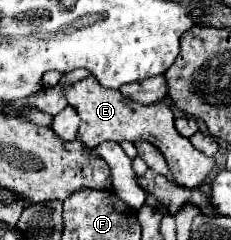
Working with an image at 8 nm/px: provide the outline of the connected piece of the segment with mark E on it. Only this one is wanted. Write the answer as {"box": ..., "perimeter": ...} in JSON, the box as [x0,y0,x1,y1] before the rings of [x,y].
{"box":[66,77,214,187],"perimeter":[[[86,77],[78,83],[74,83],[72,87],[66,89],[66,99],[72,107],[76,107],[76,111],[80,113],[82,121],[80,121],[80,129],[78,129],[78,137],[88,145],[88,147],[98,147],[104,141],[148,141],[152,145],[156,145],[162,155],[166,157],[166,163],[174,175],[174,181],[182,187],[198,187],[204,183],[206,175],[210,175],[212,167],[214,167],[214,159],[206,157],[204,153],[196,151],[192,147],[192,143],[178,135],[176,127],[174,127],[174,115],[172,109],[168,107],[168,103],[152,103],[152,105],[140,105],[134,103],[130,99],[126,99],[120,91],[110,91],[100,87],[100,83],[92,77]]]}

